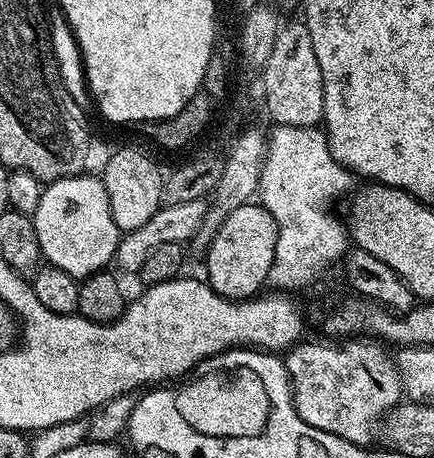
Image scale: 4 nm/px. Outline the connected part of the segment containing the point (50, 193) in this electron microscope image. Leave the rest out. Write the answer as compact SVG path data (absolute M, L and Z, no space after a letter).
M86 176L49 182L40 195L40 207L36 207L32 215L45 264L54 265L79 279L103 272L109 266L106 264L115 260L120 240L101 176Z

